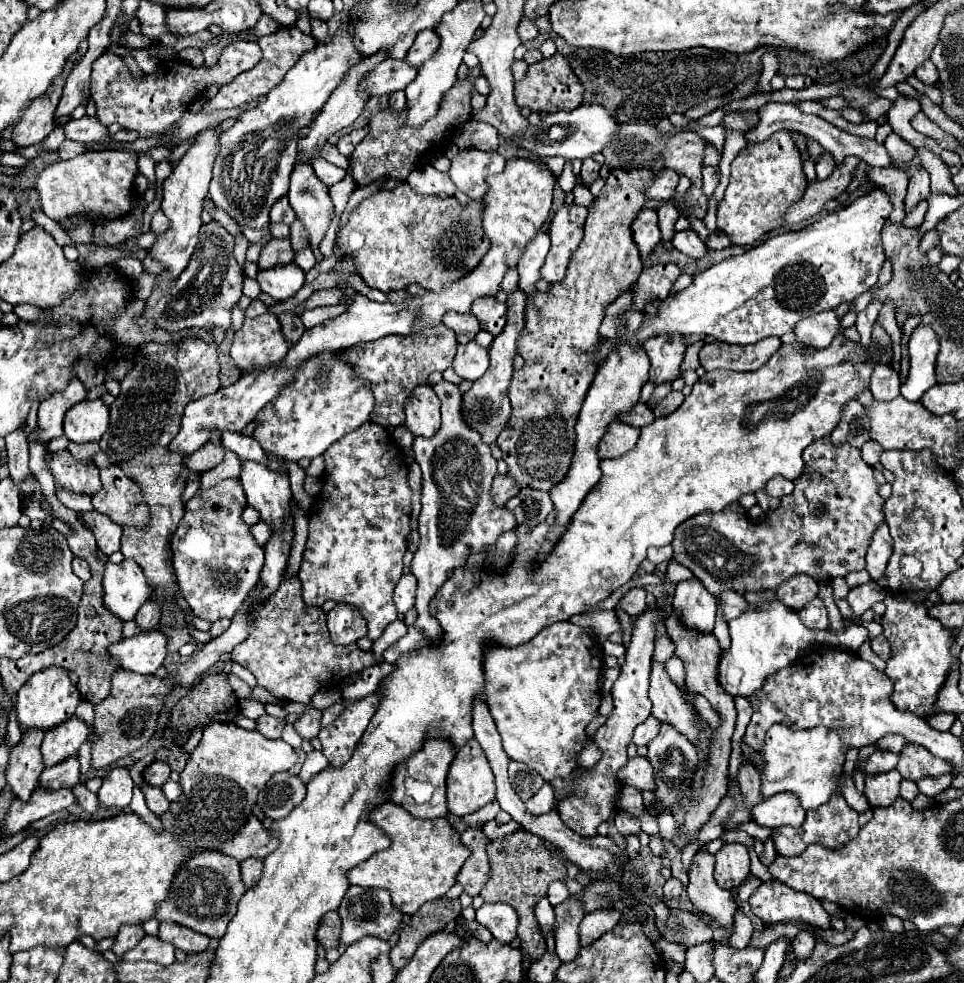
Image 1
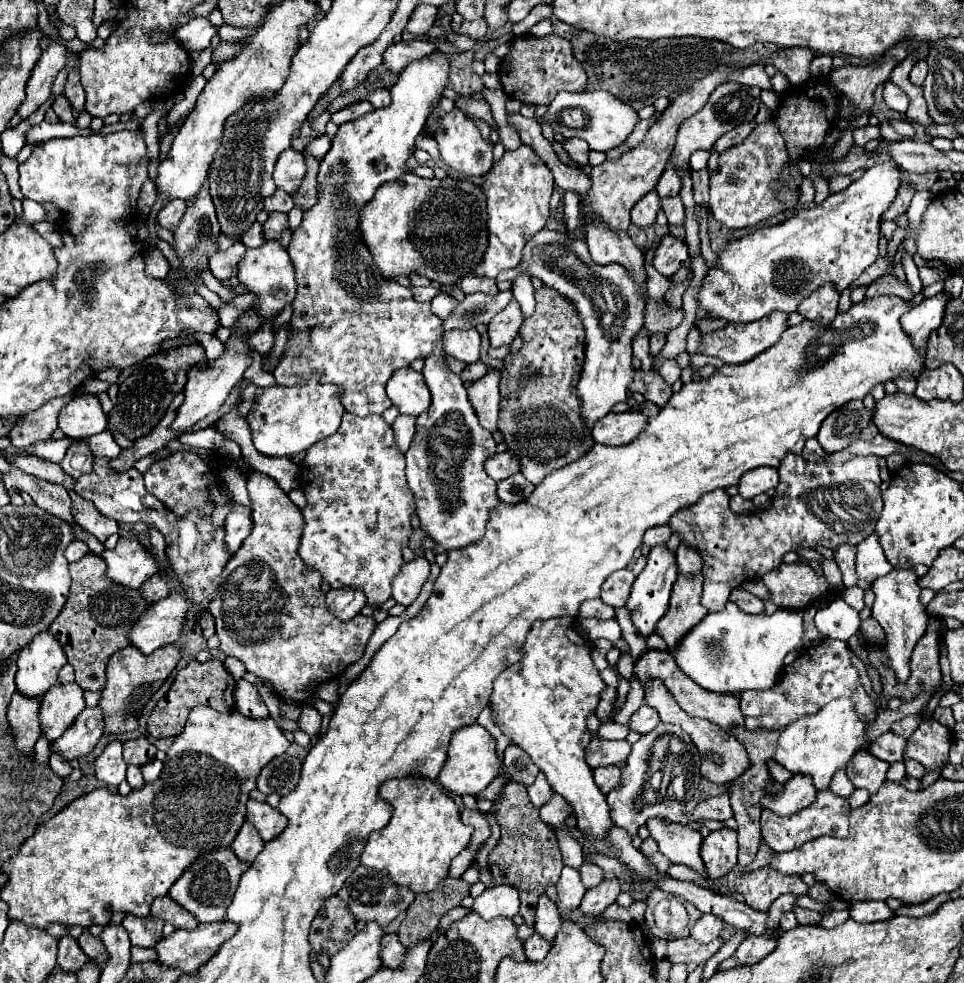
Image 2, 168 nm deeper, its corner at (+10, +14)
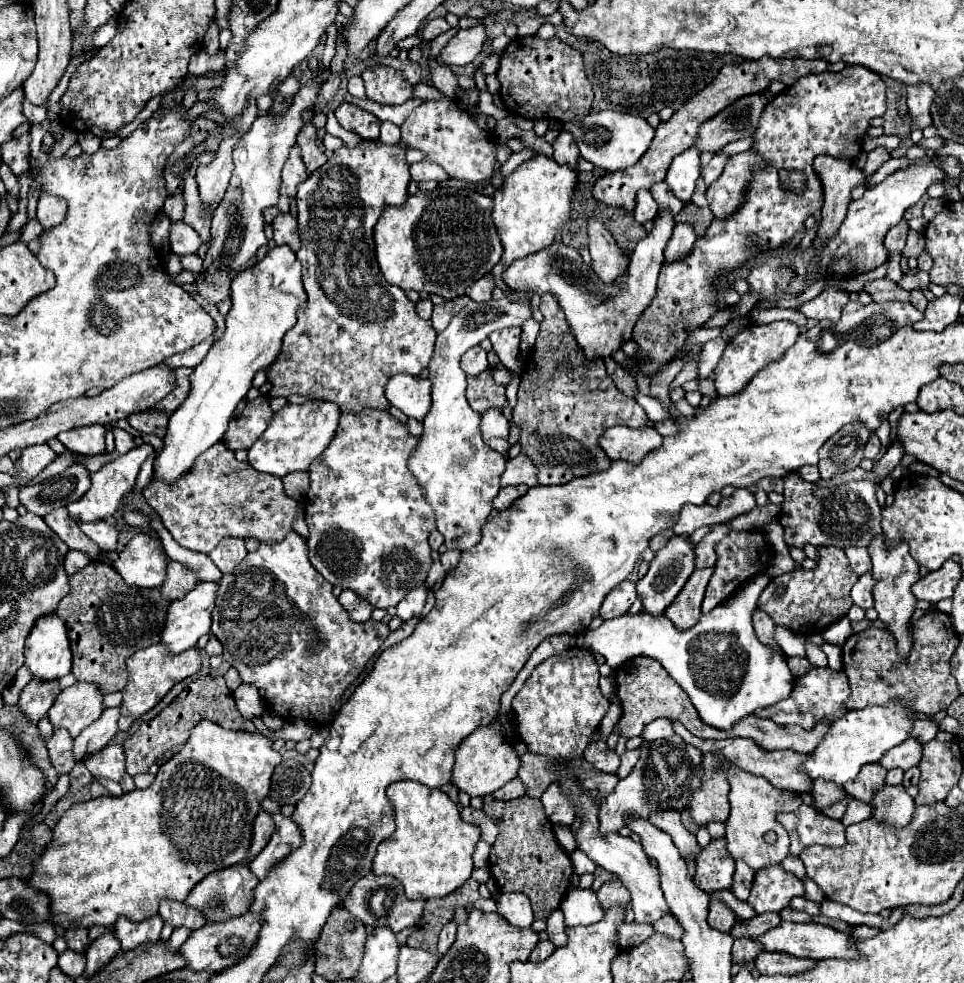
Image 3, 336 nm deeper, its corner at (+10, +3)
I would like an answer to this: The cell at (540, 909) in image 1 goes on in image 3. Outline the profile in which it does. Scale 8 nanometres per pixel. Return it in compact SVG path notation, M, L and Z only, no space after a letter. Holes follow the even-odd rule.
M556 909L556 911L552 911L552 913L550 913L546 933L548 933L548 939L550 939L556 947L566 945L568 935L566 935L566 925L564 925L564 915L562 915L562 911L560 911L560 909Z

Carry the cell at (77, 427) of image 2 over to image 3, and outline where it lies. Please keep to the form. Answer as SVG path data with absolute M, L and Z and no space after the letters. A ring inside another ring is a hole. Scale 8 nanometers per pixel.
M88 425L88 427L76 427L70 431L64 431L62 435L58 435L58 439L70 453L98 455L106 451L104 433L106 433L106 427Z

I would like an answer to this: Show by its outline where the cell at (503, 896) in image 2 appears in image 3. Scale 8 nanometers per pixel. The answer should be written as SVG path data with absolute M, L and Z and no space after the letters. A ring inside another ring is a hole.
M502 893L498 901L498 913L516 927L530 927L534 921L530 901L522 893Z

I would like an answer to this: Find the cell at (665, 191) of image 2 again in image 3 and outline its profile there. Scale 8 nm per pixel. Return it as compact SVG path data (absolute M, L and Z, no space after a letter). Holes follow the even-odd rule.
M690 147L682 155L674 157L670 171L666 175L666 183L670 185L672 193L682 201L690 201L694 189L696 189L696 179L700 177L700 151L698 147Z

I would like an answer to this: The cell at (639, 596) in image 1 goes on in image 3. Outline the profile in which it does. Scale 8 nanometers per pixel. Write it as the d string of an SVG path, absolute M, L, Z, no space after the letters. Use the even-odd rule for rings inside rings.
M622 581L618 587L614 587L602 607L600 607L600 617L602 619L616 619L618 615L624 615L628 613L630 605L636 601L636 585L632 581Z

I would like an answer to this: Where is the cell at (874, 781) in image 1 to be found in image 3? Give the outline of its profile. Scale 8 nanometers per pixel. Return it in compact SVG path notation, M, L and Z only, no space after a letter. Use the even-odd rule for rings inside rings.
M880 763L878 765L866 765L866 767L862 767L862 771L858 773L856 779L852 779L850 783L844 785L844 789L850 797L864 801L864 803L870 803L872 795L878 789L882 789L884 779L886 779L886 769Z

